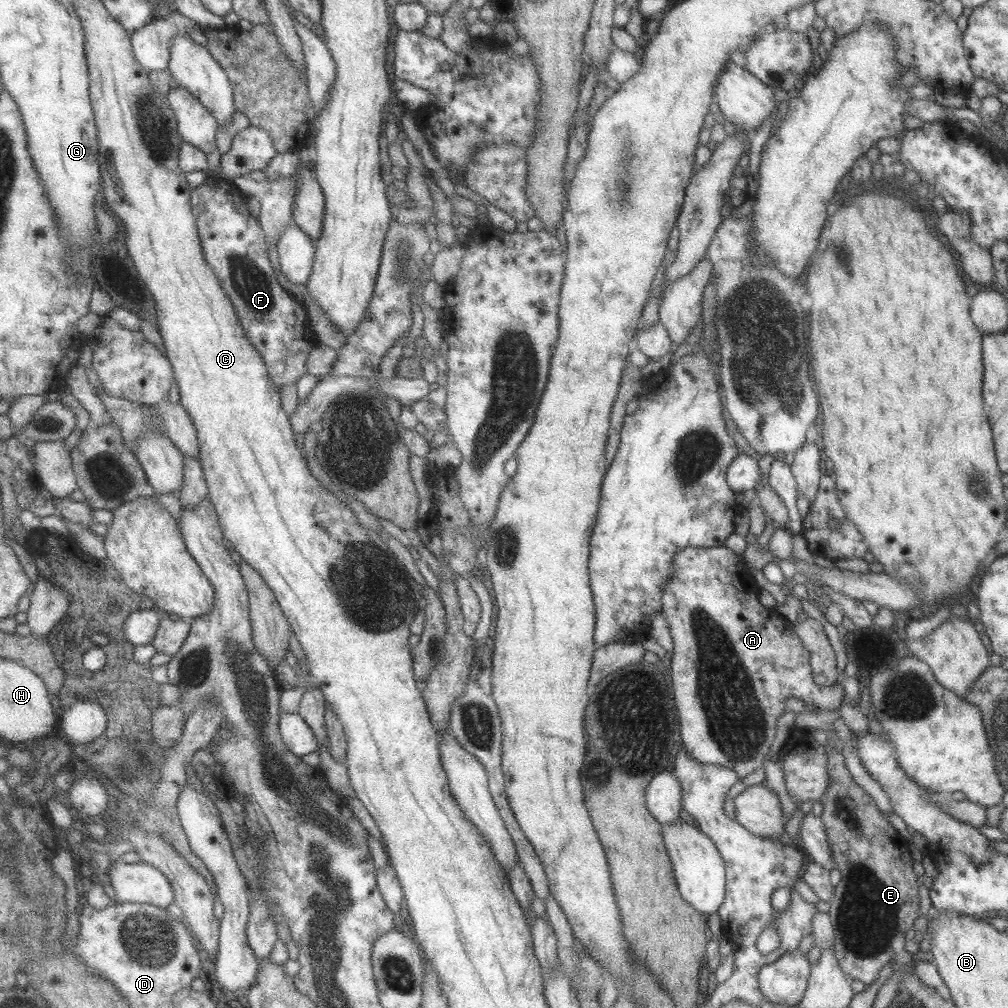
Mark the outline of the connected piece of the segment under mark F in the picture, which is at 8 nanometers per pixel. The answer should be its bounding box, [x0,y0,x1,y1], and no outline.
[192,174,317,388]

